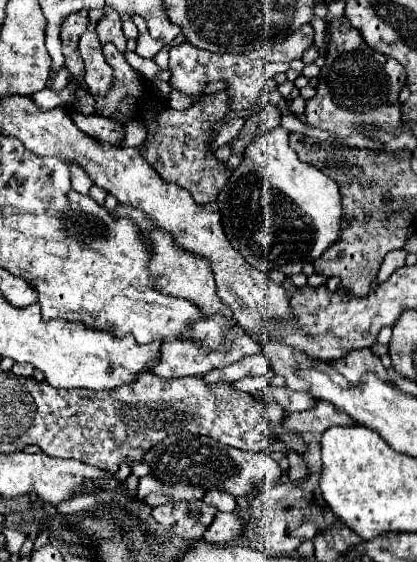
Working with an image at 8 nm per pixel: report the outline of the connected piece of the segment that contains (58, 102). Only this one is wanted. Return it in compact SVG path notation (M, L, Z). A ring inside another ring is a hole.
M70 82L62 92L54 92L50 88L44 88L40 92L36 92L32 98L36 102L36 106L40 106L42 110L52 110L54 106L68 106L72 104L72 90L76 88L74 82Z

